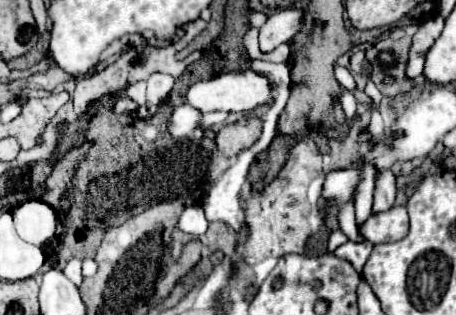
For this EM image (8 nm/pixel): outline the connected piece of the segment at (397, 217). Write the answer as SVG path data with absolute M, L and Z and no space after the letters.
M392 207L384 213L372 213L358 225L360 235L370 243L398 241L408 233L408 213L404 207Z

